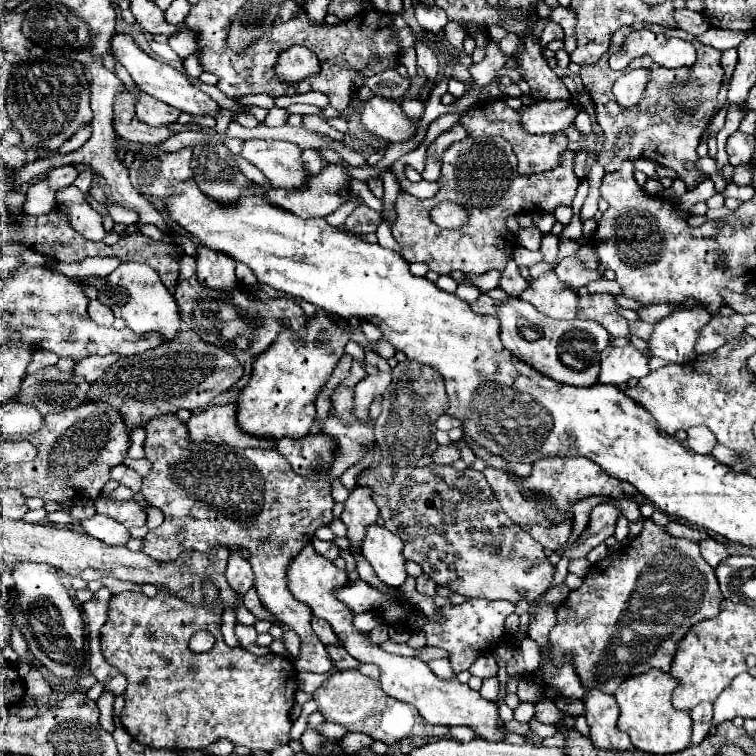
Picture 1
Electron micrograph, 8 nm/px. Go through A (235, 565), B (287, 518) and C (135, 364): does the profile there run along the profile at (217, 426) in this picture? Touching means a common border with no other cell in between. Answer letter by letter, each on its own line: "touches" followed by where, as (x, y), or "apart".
A: apart
B: touches (224, 444)
C: touches (203, 408)

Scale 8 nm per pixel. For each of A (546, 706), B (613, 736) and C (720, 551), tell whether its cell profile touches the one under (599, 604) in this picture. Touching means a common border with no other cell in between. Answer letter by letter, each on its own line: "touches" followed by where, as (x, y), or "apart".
A: apart
B: touches (601, 691)
C: touches (703, 557)

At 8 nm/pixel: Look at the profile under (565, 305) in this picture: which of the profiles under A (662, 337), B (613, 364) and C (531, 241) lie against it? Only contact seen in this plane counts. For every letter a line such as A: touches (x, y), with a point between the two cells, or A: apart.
A: apart
B: apart
C: apart

